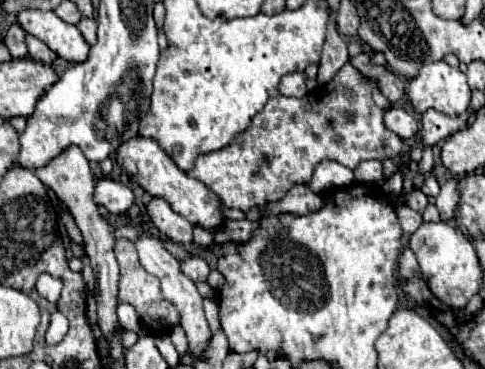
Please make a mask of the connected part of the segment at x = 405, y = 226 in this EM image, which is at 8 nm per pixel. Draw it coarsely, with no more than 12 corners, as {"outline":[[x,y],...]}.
{"outline":[[405,203],[395,207],[403,233],[415,233],[421,215]]}

